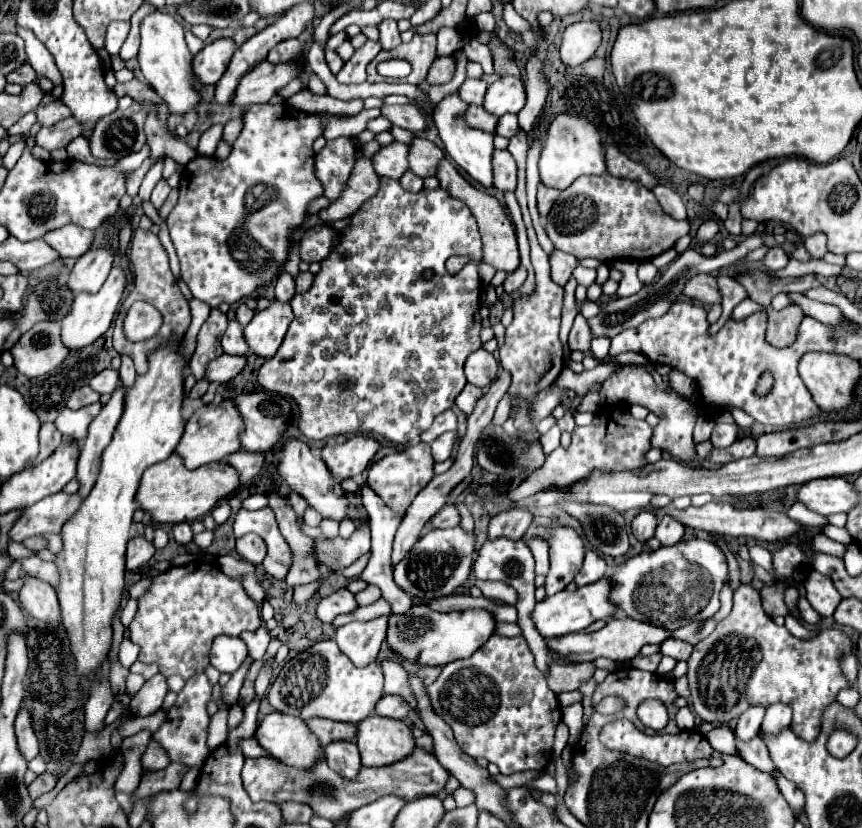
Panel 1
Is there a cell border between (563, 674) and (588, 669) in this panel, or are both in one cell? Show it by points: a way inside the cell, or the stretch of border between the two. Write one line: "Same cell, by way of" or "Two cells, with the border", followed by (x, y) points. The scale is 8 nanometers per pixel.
Same cell, by way of (576, 673)

